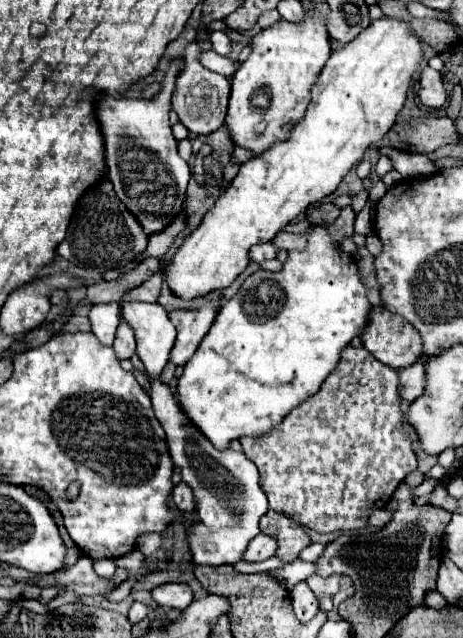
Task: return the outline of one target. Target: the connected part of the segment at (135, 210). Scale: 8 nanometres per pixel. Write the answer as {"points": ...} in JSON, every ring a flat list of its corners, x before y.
{"points":[[175,57,161,81,161,91,153,99,131,99,131,97,109,97,93,87,83,93,91,97,95,105,95,117,105,141,107,173,115,187,115,193,133,215,139,217,145,233,157,233,169,221,173,213,183,207,187,183,191,177,189,165,177,153,177,141,171,133,169,111,171,95,179,73,185,69,185,57]]}

